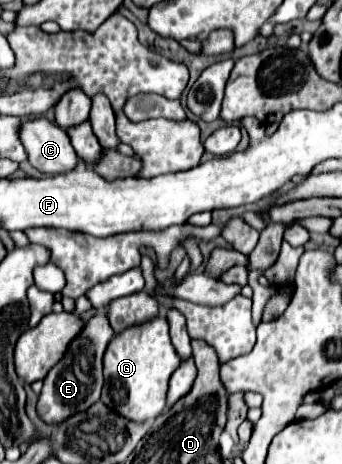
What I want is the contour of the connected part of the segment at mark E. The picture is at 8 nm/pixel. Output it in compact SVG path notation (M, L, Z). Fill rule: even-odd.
M107 309L97 311L89 321L85 321L83 329L77 333L77 337L69 343L63 359L49 371L49 375L43 379L43 391L37 401L37 413L39 417L49 425L61 425L75 413L87 411L93 403L101 399L101 389L105 383L103 377L103 355L111 339L115 337L115 331L109 323Z

